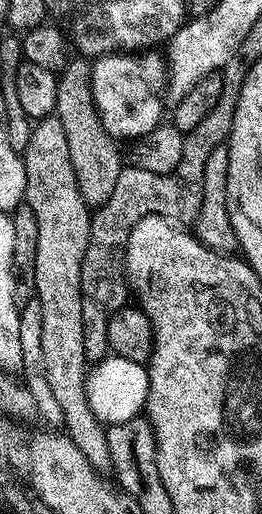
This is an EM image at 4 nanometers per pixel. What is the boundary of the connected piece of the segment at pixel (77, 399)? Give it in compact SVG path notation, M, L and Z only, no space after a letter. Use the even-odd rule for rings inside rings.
M53 115L39 118L33 124L30 143L26 143L22 154L26 167L26 191L24 201L34 211L34 219L38 219L38 247L34 259L34 290L35 300L42 307L42 360L44 360L44 374L46 383L50 383L50 391L54 391L54 400L58 407L62 407L64 423L63 432L82 451L86 463L97 471L112 469L110 457L110 443L108 431L103 421L90 411L90 403L86 399L86 356L83 345L83 315L82 299L82 263L86 255L86 247L90 239L92 213L90 207L82 199L78 191L78 179L74 175L74 163L70 163L70 143L66 143L66 131L62 127L60 118Z

